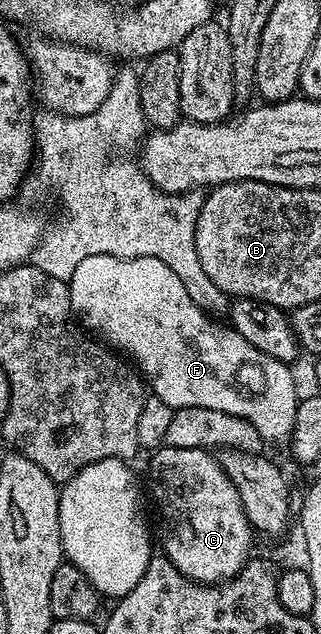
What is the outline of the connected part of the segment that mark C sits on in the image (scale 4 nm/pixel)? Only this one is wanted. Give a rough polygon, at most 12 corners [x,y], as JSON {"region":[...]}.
{"region":[[162,445],[149,463],[161,547],[220,585],[254,528],[220,462]]}

